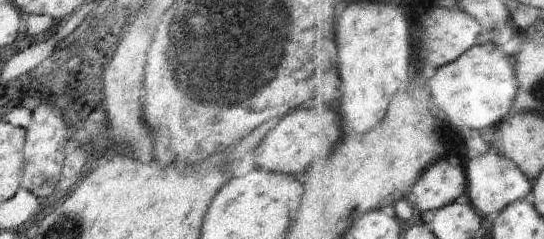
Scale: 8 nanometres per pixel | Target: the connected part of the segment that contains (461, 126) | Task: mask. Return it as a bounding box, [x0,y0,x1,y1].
[431,44,521,134]

